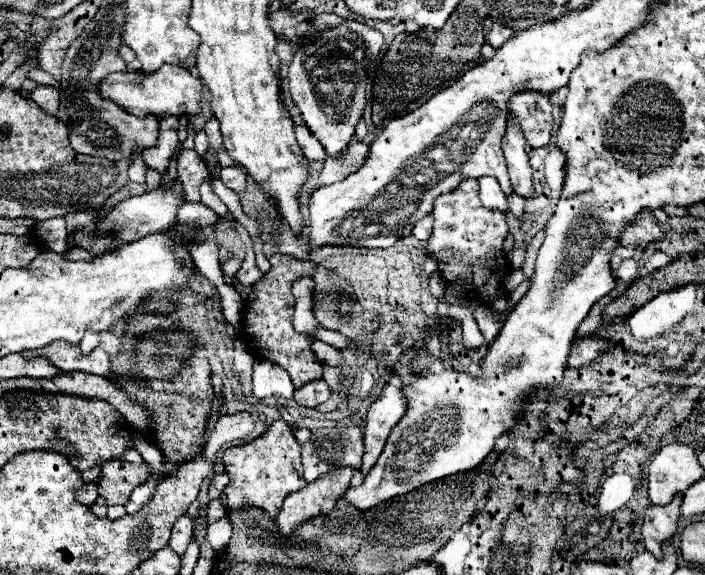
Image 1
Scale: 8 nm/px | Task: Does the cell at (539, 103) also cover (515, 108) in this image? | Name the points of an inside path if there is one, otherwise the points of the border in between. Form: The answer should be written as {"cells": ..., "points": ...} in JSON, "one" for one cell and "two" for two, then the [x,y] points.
{"cells":"one","points":[[540,98],[526,98]]}

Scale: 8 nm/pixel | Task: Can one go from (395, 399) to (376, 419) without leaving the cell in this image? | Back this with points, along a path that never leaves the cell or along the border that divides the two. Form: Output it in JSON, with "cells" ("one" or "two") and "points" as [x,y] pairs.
{"cells":"one","points":[[384,410]]}

